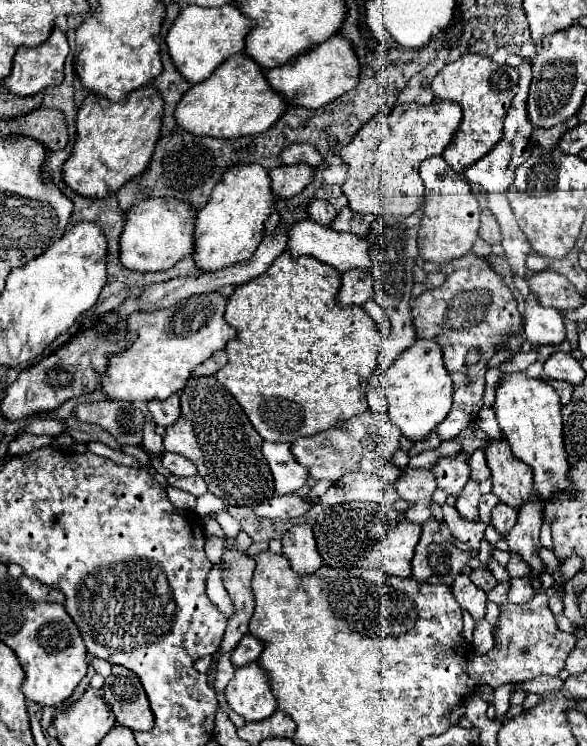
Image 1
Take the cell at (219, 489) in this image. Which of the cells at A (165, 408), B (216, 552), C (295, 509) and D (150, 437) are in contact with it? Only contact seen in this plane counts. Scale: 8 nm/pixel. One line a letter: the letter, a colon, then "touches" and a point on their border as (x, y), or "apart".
A: touches (179, 413)
B: apart
C: touches (262, 501)
D: touches (162, 444)

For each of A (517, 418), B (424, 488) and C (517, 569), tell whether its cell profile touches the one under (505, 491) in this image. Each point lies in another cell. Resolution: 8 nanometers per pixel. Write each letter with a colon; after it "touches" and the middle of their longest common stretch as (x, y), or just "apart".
A: touches (522, 461)
B: apart
C: apart

